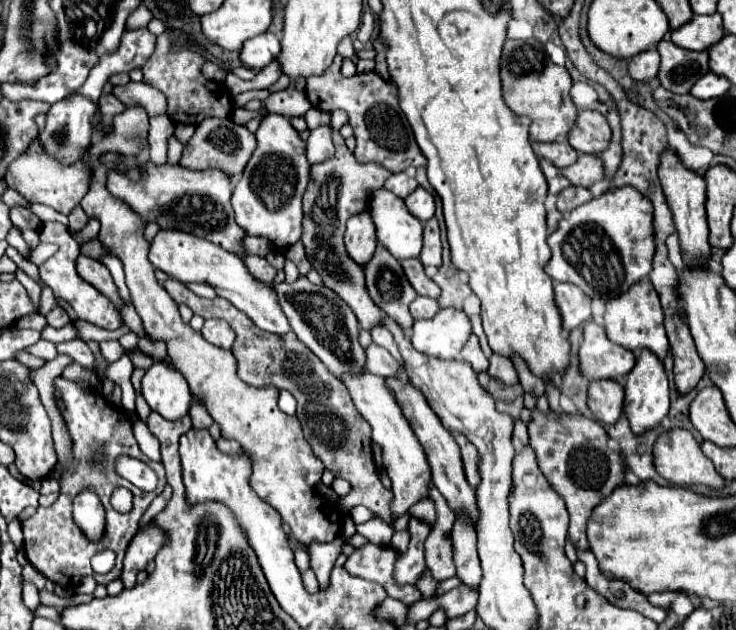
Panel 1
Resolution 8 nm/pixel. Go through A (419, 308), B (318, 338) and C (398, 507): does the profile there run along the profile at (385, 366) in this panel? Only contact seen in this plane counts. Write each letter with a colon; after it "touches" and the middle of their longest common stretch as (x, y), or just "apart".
A: apart
B: touches (365, 359)
C: touches (375, 373)

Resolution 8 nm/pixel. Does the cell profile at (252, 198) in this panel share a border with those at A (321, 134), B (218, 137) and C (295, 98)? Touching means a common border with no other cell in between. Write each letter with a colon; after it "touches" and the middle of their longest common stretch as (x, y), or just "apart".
A: touches (305, 154)
B: touches (249, 159)
C: touches (279, 114)

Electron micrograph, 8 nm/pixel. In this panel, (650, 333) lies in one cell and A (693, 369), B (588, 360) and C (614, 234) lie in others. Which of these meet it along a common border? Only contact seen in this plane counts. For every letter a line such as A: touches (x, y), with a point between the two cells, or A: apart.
A: touches (666, 333)
B: touches (618, 343)
C: touches (627, 289)

